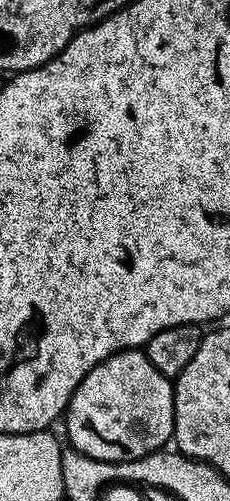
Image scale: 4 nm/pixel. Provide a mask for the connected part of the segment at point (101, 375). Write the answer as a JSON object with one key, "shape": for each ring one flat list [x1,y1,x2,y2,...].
{"shape":[[143,349,135,350,119,350,116,354,112,354,106,360,102,360,92,371,84,377,82,384,78,384,78,388,74,392,74,396,68,401,68,409,63,415,62,423,68,429,67,445,71,449,76,450,79,454,90,456,96,462,133,462,135,458,144,458,148,454,154,454,165,449,164,446,173,441,172,429,174,428,174,396,172,391,173,383,162,372,158,372,158,368,154,368,154,364,150,364,147,353]]}

